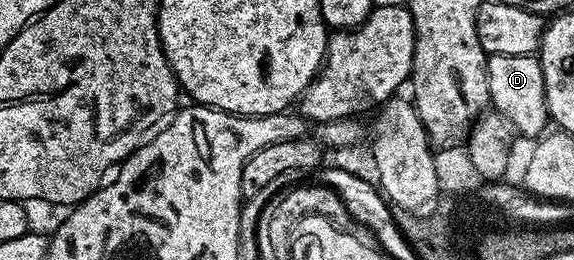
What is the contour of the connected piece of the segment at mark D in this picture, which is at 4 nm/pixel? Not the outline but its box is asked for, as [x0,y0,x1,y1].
[486,55,551,136]

